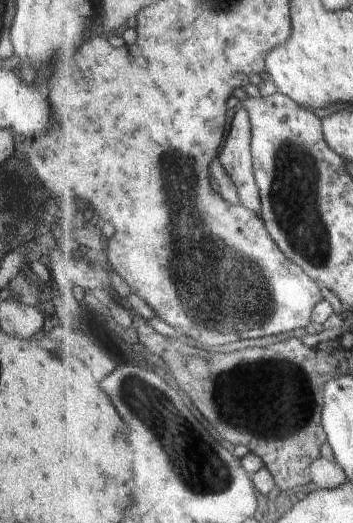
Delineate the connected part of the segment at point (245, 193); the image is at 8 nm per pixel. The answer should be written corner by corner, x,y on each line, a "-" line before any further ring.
242,107
235,114
228,141
220,150
218,158
238,186
241,204
261,215
263,197
259,181
256,179
255,158
252,151
253,129
250,112

